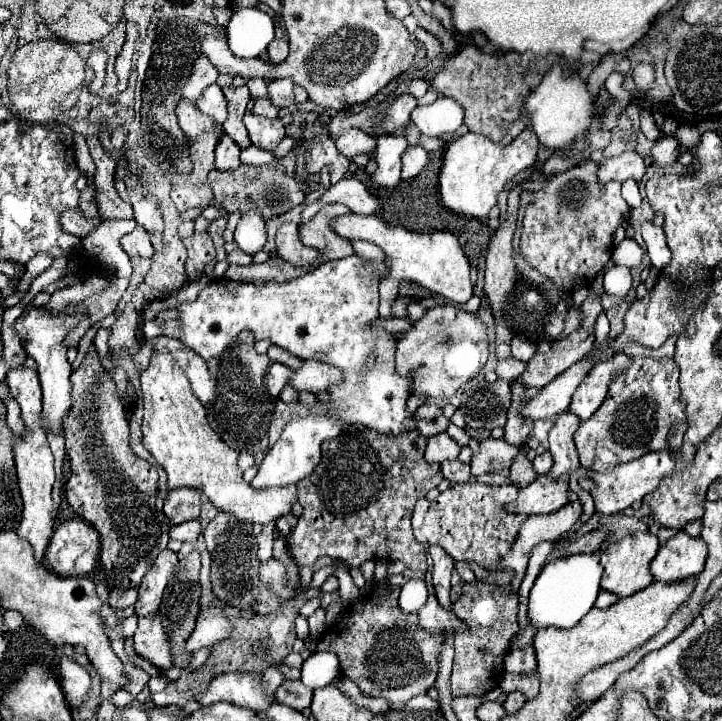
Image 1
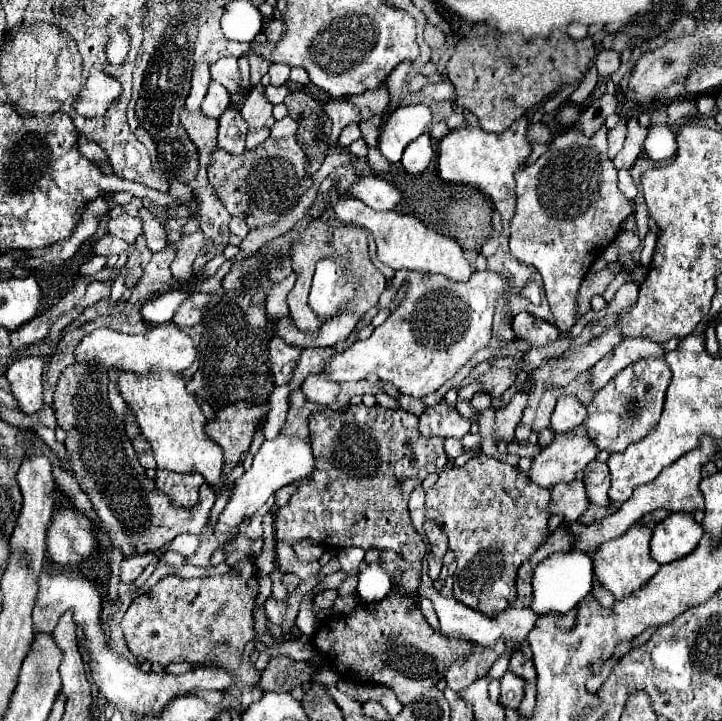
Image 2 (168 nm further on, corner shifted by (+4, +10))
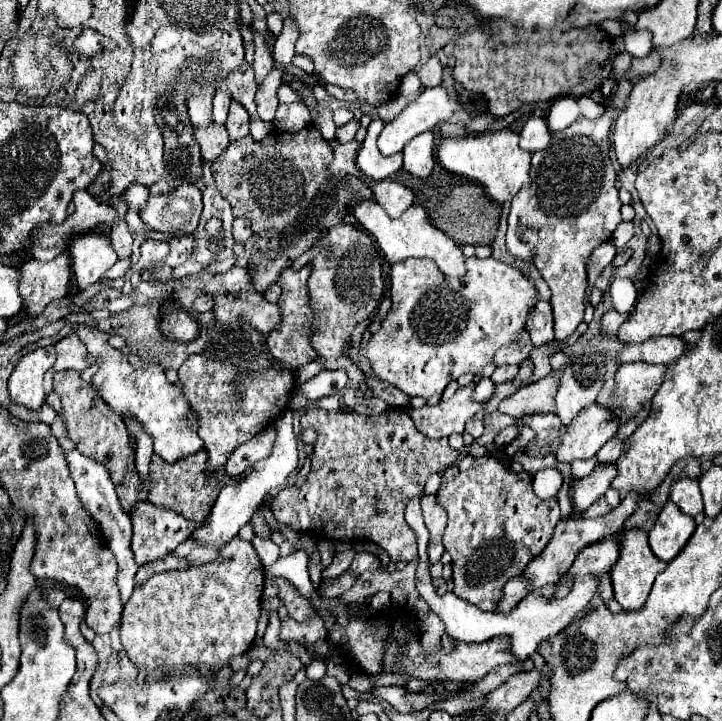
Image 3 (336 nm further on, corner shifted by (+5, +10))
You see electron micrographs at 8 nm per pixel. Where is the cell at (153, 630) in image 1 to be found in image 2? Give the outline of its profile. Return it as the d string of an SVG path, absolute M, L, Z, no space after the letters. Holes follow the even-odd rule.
M249 558L241 560L235 568L231 568L227 574L221 576L207 576L207 578L163 576L155 586L139 594L127 608L121 620L125 642L133 656L157 662L161 666L169 666L173 662L183 662L183 660L207 664L209 654L213 654L213 646L217 646L219 642L225 642L233 650L241 652L243 646L255 638L253 608L257 594L259 594L259 576L253 560Z

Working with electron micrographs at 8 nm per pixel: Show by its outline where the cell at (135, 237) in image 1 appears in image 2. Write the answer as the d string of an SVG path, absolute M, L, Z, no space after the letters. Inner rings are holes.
M121 214L121 216L117 216L117 218L105 218L105 216L103 216L101 220L105 220L107 232L109 232L111 236L119 236L121 240L125 240L125 242L129 242L129 244L133 244L135 238L143 232L143 222L141 222L141 218L133 218L133 216L129 216L129 214Z

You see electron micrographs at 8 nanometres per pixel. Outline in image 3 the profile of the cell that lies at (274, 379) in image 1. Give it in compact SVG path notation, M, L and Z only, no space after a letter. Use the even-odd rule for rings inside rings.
M304 266L298 272L294 270L284 270L278 278L278 284L282 286L282 296L278 300L280 312L282 312L282 324L278 326L278 330L270 332L266 336L266 346L270 350L270 354L282 362L284 366L288 366L290 370L296 370L300 366L304 366L306 362L312 362L316 358L316 350L310 346L310 326L312 326L312 310L308 306L308 292L306 292L306 280L308 280L310 268Z

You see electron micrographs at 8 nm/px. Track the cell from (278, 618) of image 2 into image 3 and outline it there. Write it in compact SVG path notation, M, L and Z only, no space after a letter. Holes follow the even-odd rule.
M318 615L303 622L292 618L281 620L280 639L295 641L301 644L312 644L319 639L325 639L327 630L324 621Z

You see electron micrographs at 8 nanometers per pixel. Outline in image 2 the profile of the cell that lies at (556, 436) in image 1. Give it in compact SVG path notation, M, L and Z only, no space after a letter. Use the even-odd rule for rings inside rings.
M559 396L551 416L551 430L569 432L585 420L585 414L587 414L587 408L579 402L577 396Z

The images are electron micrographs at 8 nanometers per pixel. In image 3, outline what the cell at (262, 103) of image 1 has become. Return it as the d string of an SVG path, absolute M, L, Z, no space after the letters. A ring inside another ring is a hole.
M282 84L282 86L278 88L278 100L280 100L282 104L292 104L292 102L298 102L300 98L298 98L298 94L296 94L296 92L292 92L292 88L290 88L290 86Z

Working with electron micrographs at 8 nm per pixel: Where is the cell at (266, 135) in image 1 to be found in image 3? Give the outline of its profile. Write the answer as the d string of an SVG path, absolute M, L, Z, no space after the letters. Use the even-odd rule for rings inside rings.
M274 68L264 78L264 82L258 86L258 92L256 92L256 112L258 112L258 118L262 122L272 122L274 120L274 114L276 114L276 108L278 108L276 90L278 90L280 84L282 84L282 70Z

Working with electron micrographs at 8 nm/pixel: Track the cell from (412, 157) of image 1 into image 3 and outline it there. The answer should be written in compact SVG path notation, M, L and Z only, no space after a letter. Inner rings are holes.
M424 132L404 146L404 170L416 178L430 176L434 168L434 136Z

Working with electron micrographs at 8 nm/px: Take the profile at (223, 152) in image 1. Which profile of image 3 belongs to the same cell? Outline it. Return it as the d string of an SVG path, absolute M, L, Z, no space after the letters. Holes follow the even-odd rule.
M232 100L230 114L226 120L226 130L228 130L230 142L236 142L236 140L248 136L248 124L250 124L248 112L244 110L244 106L240 106L236 100Z

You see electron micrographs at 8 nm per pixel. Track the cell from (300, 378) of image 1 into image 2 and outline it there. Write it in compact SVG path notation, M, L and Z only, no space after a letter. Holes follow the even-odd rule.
M413 270L407 274L405 286L407 286L405 298L391 312L391 316L381 326L377 326L367 340L357 340L353 346L349 346L345 352L337 354L329 362L329 366L325 368L325 374L329 378L333 378L335 382L347 382L347 380L363 380L369 374L375 374L383 382L385 380L393 382L401 394L423 398L435 392L437 388L441 388L447 380L451 380L473 358L477 350L489 344L493 312L499 304L505 302L507 290L511 290L503 274L491 270L475 270L467 282L453 282L441 274L427 274Z

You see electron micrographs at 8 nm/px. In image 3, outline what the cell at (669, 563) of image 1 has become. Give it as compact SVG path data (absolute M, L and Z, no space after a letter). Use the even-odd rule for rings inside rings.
M666 502L654 528L650 530L650 548L658 560L670 562L680 550L686 546L690 536L696 530L696 522L692 516L678 510L674 502Z

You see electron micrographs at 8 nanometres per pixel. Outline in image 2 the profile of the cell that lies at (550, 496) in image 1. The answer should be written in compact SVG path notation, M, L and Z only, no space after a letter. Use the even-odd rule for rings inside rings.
M577 426L573 434L555 434L555 440L533 458L529 478L543 488L553 488L561 480L571 482L597 452L597 446L589 442L583 426Z

